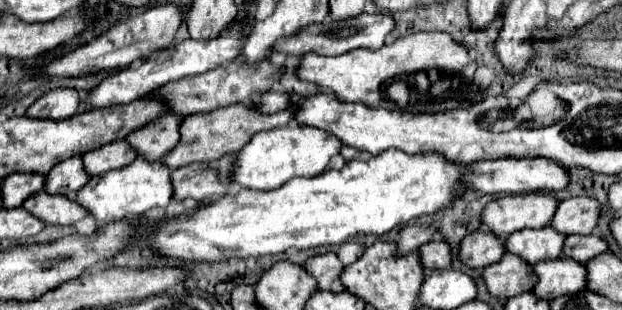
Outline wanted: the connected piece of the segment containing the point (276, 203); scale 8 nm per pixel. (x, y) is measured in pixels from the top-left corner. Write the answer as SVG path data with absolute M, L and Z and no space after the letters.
M389 148L379 156L371 156L367 162L351 160L341 170L325 170L315 178L293 178L283 188L275 190L239 190L229 192L223 198L209 202L193 216L173 220L163 224L161 230L151 238L151 248L163 256L175 256L183 260L221 260L239 256L263 256L263 254L279 254L291 248L307 250L315 246L327 244L343 244L353 238L357 232L381 236L395 226L409 222L411 218L423 214L435 214L439 210L447 210L453 202L465 194L467 186L461 180L463 170L455 162L443 158L439 152L425 154L403 154L397 148Z

